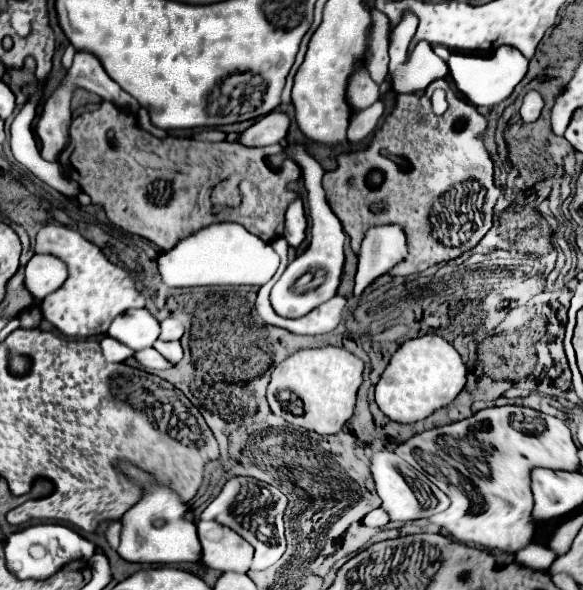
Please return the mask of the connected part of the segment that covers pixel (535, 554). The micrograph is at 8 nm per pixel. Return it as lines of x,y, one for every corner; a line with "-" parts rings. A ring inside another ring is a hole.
530,543
528,547
524,547
522,551
516,553
516,561
534,571
548,571
552,567
552,563
556,561
556,555
546,545

